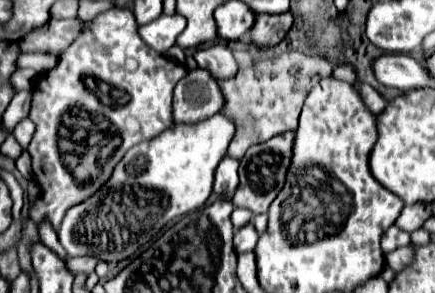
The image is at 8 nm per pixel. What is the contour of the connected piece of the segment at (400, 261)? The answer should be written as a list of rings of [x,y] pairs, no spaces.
[[[411,243],[385,255],[385,263],[387,263],[393,271],[397,271],[397,273],[403,271],[403,269],[407,269],[407,265],[411,265],[411,259],[415,259],[415,247],[413,247]]]

